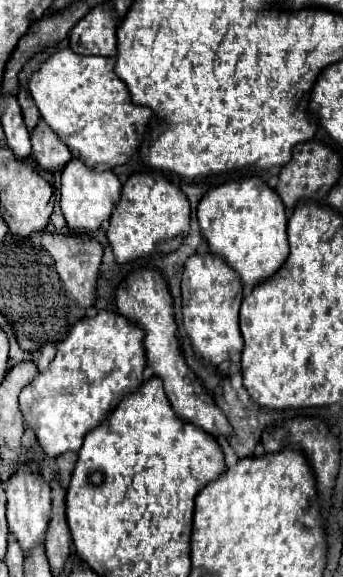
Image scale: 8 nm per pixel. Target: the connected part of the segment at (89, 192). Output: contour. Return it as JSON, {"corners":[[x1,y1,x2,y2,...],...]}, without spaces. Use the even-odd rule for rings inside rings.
{"corners":[[75,158,71,162,67,162,67,166,63,168,59,204,61,204,69,230,85,232,85,234,99,230,101,224,111,216,119,196,121,196,121,182,111,170,97,172,97,170,87,168,81,160,75,160]]}

